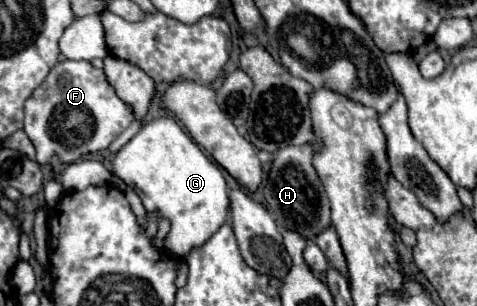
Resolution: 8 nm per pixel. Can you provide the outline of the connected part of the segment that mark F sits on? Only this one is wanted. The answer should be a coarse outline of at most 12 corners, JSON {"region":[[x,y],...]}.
{"region":[[84,60],[26,100],[40,166],[102,152],[134,120]]}

